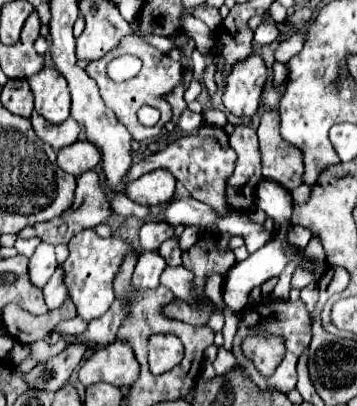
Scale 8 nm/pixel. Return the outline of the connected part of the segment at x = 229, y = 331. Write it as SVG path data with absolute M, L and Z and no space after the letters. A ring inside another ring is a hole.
M224 309L225 323L222 328L222 335L224 339L223 346L225 348L231 348L233 345L233 339L236 334L240 317L239 315L229 309Z

